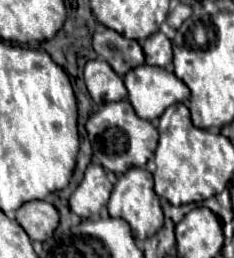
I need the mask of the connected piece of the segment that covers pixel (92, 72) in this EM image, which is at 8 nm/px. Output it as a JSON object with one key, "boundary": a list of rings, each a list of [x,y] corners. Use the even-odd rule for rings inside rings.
{"boundary":[[[91,60],[85,66],[85,86],[91,98],[101,102],[115,102],[127,96],[127,88],[123,78],[113,72],[113,68],[105,60]]]}

